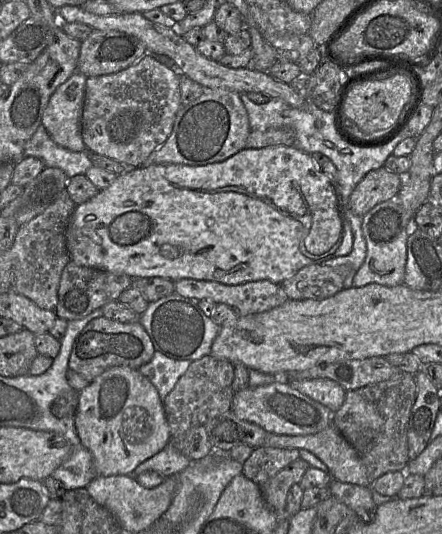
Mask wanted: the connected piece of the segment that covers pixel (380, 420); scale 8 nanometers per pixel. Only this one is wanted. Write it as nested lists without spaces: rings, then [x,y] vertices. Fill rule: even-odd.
[[[400,373],[393,379],[346,391],[344,403],[335,412],[333,425],[359,454],[370,485],[385,473],[405,471],[410,462],[406,431],[416,397],[415,374]]]

